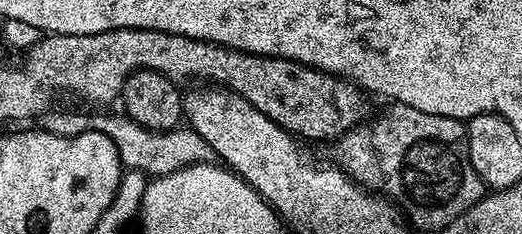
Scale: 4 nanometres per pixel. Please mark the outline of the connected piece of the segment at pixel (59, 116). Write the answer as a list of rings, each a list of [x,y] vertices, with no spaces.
[[[53,107],[40,114],[38,125],[50,135],[62,135],[63,137],[82,135],[92,129],[105,133],[110,143],[118,147],[121,166],[125,170],[140,171],[149,178],[182,171],[182,167],[206,165],[214,157],[210,143],[206,143],[206,139],[202,139],[202,135],[195,133],[191,127],[177,127],[167,131],[147,129],[120,111],[110,114],[109,117],[91,117],[88,113],[75,113],[72,109]]]

